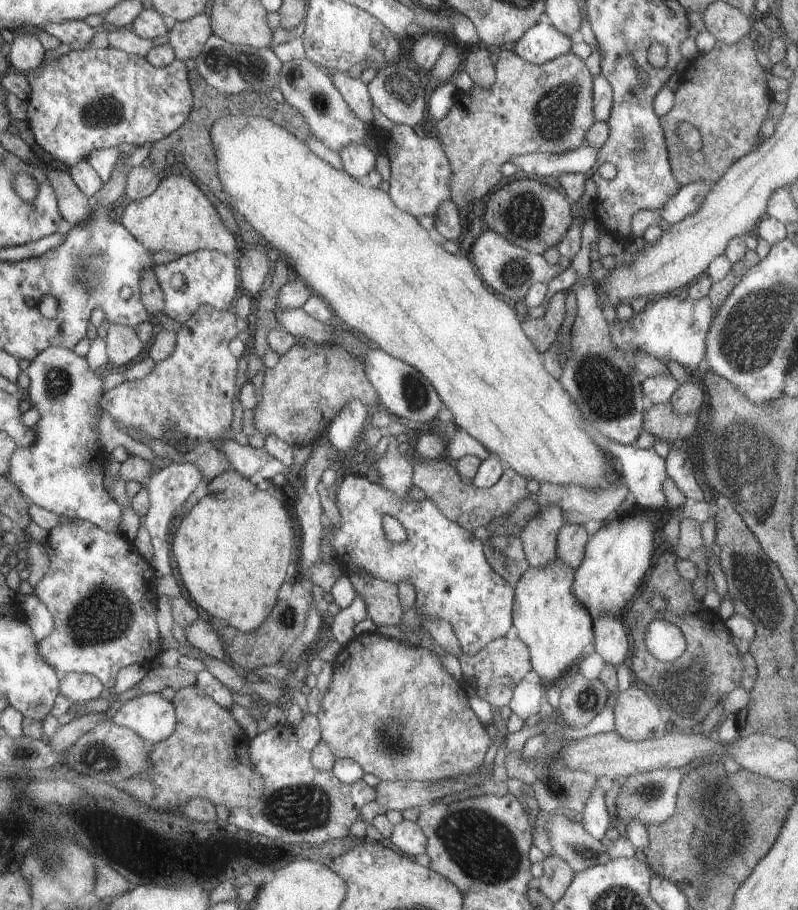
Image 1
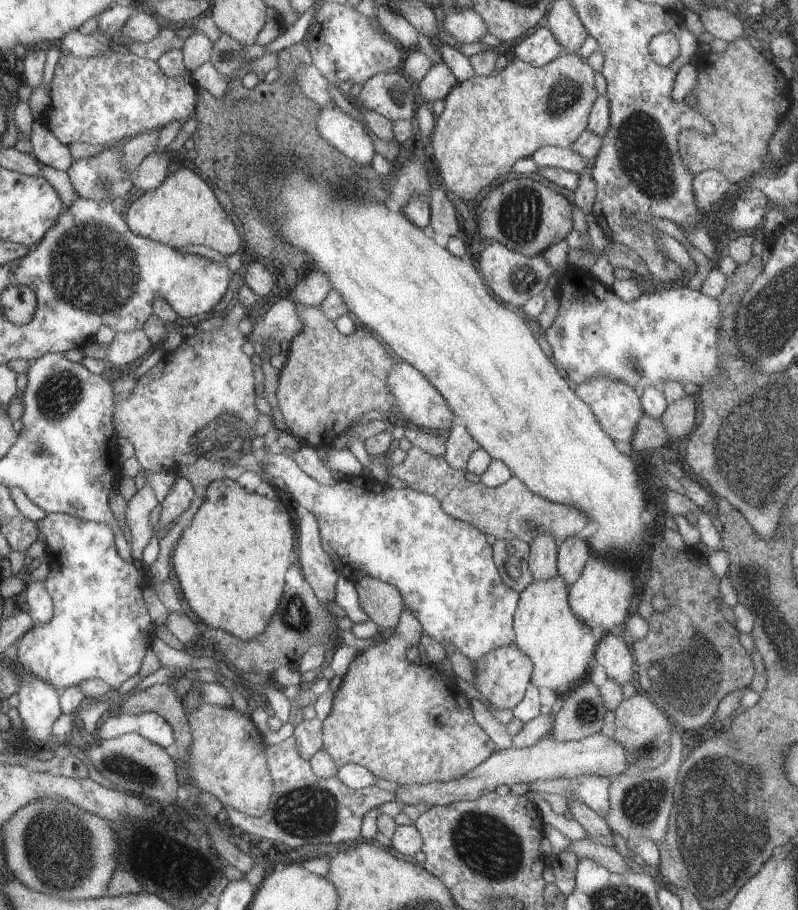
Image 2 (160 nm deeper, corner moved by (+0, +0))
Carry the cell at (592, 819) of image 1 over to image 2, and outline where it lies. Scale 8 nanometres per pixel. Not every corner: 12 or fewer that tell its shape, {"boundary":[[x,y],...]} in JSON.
{"boundary":[[608,777],[529,783],[529,790],[580,801],[605,818]]}

